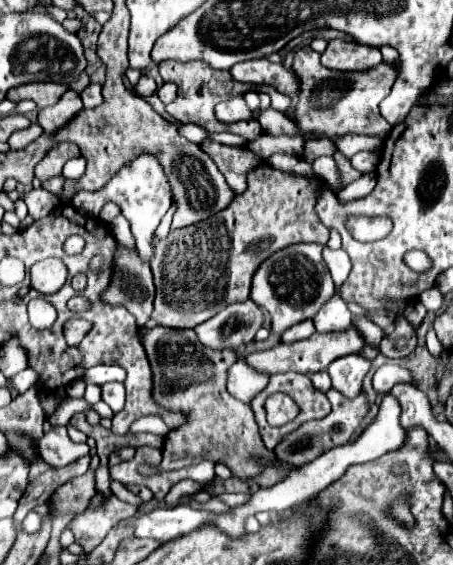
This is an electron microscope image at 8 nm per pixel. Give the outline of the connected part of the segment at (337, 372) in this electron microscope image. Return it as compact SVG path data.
M349 354L349 356L341 356L339 360L331 362L327 372L331 374L335 390L339 390L347 398L355 398L362 391L362 377L365 377L369 371L370 365L371 361L364 357Z

